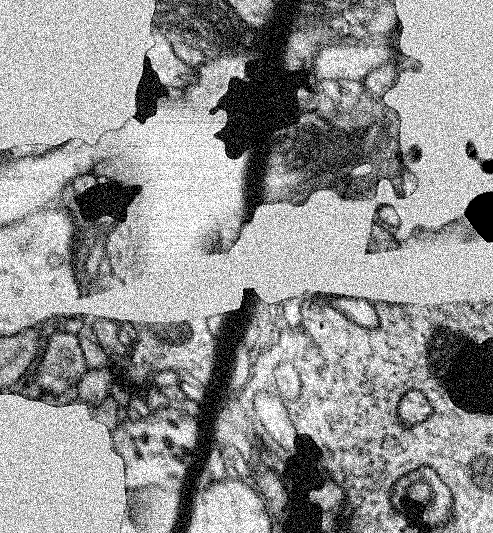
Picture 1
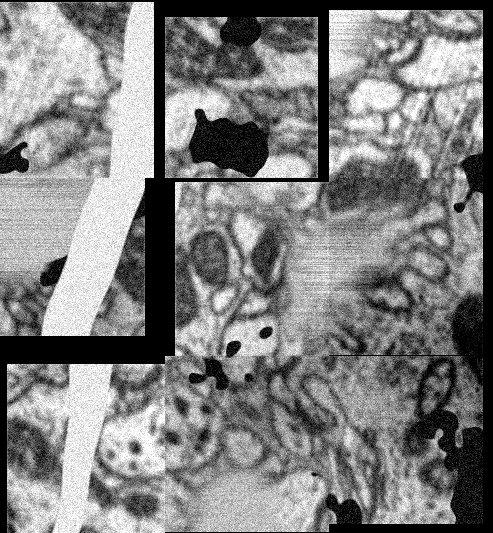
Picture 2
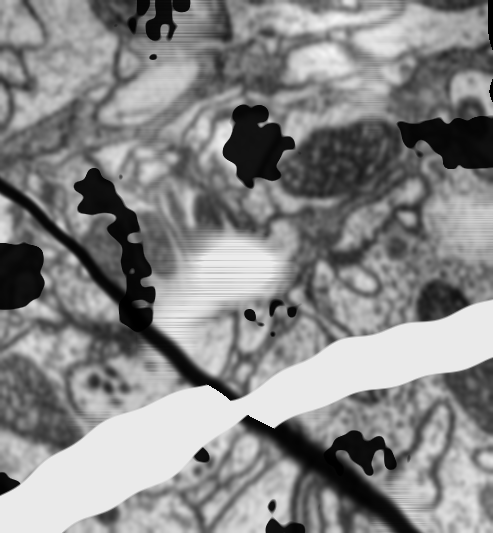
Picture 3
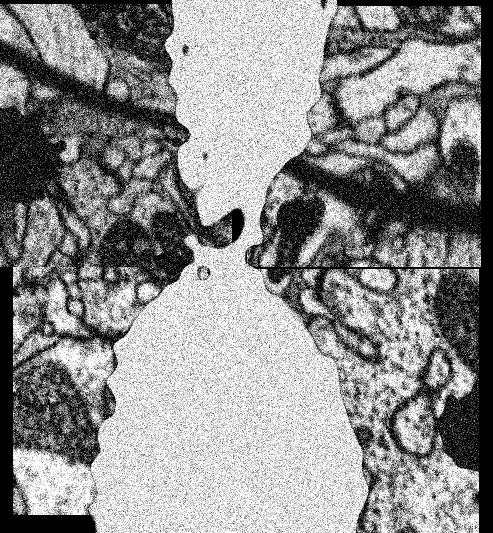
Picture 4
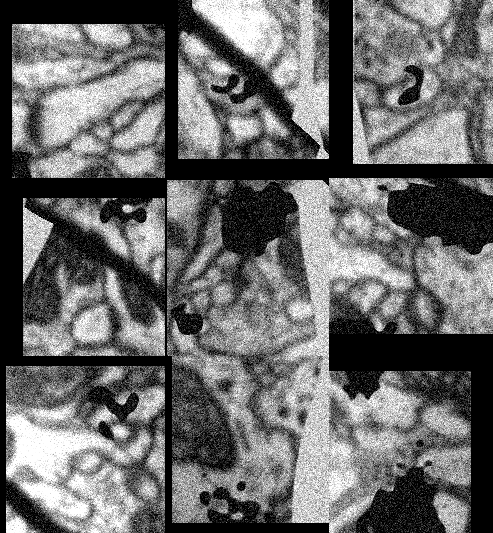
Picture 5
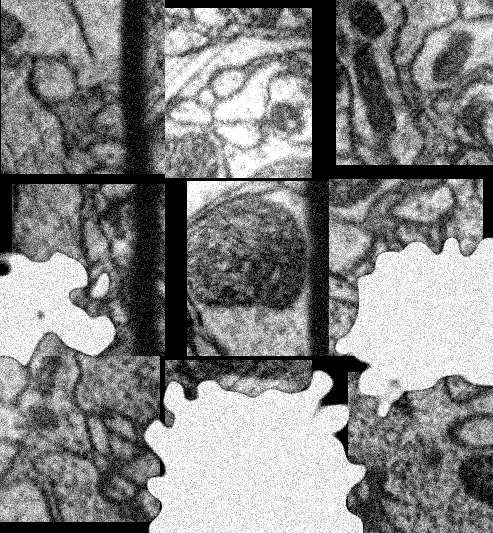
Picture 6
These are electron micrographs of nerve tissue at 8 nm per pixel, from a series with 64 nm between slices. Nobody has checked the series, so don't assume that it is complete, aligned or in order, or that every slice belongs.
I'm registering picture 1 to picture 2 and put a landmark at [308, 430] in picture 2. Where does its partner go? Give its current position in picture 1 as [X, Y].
[251, 452]

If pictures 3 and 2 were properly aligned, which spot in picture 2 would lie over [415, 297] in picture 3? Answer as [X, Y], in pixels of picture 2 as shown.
[450, 312]

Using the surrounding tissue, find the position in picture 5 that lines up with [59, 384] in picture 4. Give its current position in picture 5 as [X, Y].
[189, 394]

